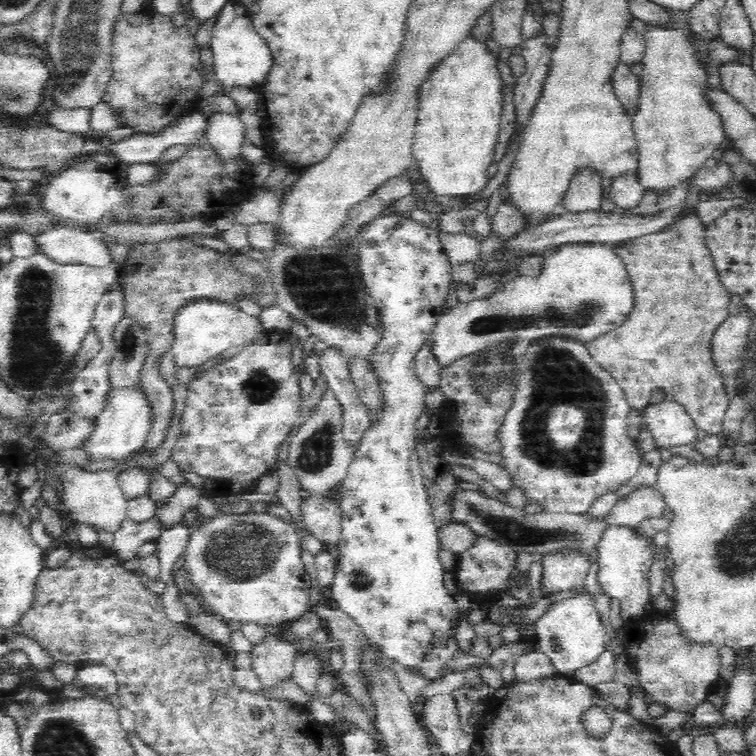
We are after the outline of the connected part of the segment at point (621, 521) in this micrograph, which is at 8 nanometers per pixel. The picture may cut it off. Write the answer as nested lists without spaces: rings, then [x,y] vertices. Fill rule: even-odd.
[[[640,485],[637,489],[629,492],[624,498],[617,499],[607,506],[607,510],[600,515],[604,524],[610,526],[629,526],[630,528],[638,527],[639,524],[648,517],[664,517],[666,510],[664,497],[654,486]]]

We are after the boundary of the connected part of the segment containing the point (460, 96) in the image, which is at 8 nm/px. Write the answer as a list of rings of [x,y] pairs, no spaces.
[[[468,34],[468,38],[464,39],[464,42],[448,56],[443,62],[440,62],[436,69],[432,70],[430,76],[424,80],[422,88],[420,88],[420,102],[418,104],[417,123],[415,126],[415,138],[412,145],[413,165],[416,165],[419,169],[419,176],[421,177],[421,189],[425,189],[428,192],[434,192],[434,194],[440,194],[440,196],[456,196],[456,198],[462,198],[462,200],[468,200],[472,196],[476,196],[476,192],[482,192],[488,184],[488,168],[493,163],[495,158],[496,144],[498,144],[500,130],[501,130],[501,112],[502,112],[502,95],[501,95],[501,82],[499,75],[498,58],[490,53],[488,47],[485,44],[476,42],[471,34]]]

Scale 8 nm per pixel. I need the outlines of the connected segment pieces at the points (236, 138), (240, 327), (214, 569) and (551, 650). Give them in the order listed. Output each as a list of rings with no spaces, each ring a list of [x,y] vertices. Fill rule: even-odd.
[[[214,113],[205,124],[205,137],[222,158],[232,161],[240,155],[245,139],[244,122],[238,114]]]
[[[196,302],[191,303],[184,309],[179,310],[179,314],[175,319],[175,342],[170,353],[174,357],[176,366],[202,366],[208,360],[216,358],[218,354],[226,352],[229,348],[238,348],[239,350],[252,345],[255,342],[264,340],[262,332],[262,322],[256,316],[250,316],[246,312],[229,306],[228,304],[218,302]]]
[[[252,511],[242,514],[221,514],[218,512],[210,518],[203,518],[203,516],[199,515],[196,520],[201,520],[201,524],[196,530],[191,532],[189,544],[186,546],[186,551],[180,565],[186,568],[186,572],[189,573],[190,582],[200,590],[200,596],[202,596],[202,600],[208,606],[210,612],[216,614],[218,618],[222,618],[223,622],[234,621],[240,624],[250,622],[264,627],[279,626],[279,624],[288,620],[294,621],[300,615],[304,614],[304,612],[307,612],[308,608],[310,608],[309,592],[312,590],[312,578],[308,576],[308,566],[305,566],[304,562],[300,559],[302,551],[299,536],[291,523],[286,522],[280,517],[270,515],[267,512],[256,513]]]
[[[590,593],[556,602],[536,621],[536,643],[539,651],[550,658],[558,674],[572,676],[579,668],[588,666],[606,650],[607,634]]]

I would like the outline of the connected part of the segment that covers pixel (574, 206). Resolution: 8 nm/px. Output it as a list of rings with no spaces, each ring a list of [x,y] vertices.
[[[584,166],[574,169],[561,198],[561,205],[572,212],[600,209],[602,178],[596,167]]]

